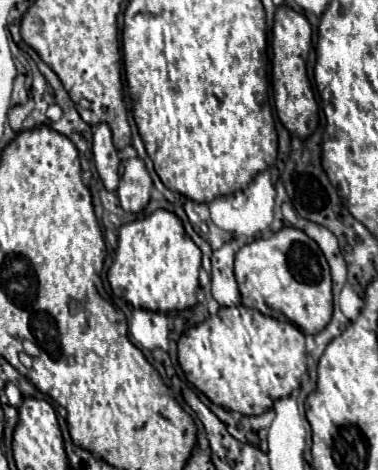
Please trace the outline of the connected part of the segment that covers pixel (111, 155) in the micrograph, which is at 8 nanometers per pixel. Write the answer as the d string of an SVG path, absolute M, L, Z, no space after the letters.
M99 123L93 131L93 159L97 165L97 173L107 191L115 191L119 183L119 155L111 141L111 131L105 123Z

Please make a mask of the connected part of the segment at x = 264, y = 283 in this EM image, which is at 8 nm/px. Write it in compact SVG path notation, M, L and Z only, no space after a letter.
M283 227L269 239L257 239L235 255L235 277L245 305L265 313L265 307L283 313L303 333L315 335L333 315L329 265L319 245L301 229Z

